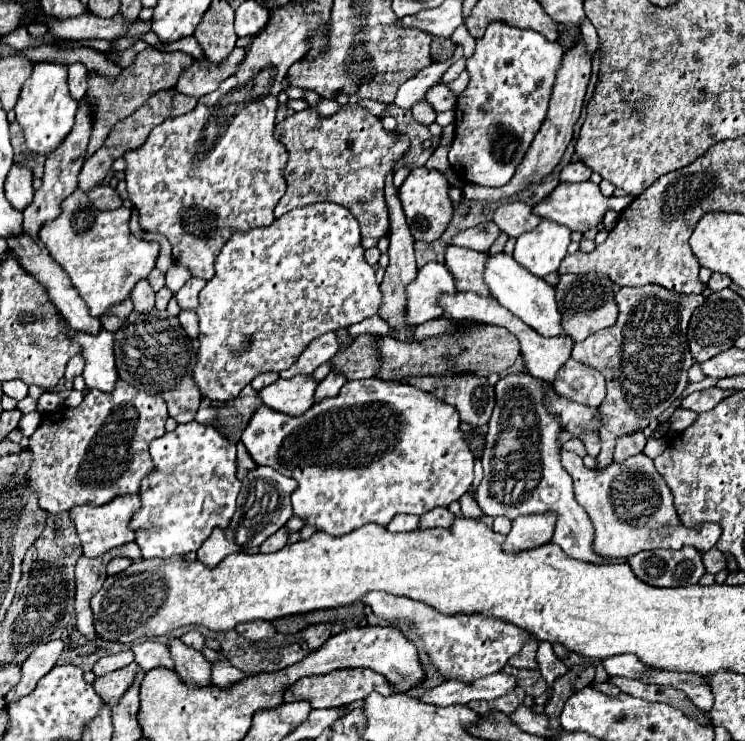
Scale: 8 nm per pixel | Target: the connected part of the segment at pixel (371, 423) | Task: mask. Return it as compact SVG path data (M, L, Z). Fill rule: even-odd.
M368 378L368 380L350 380L338 396L334 398L324 398L318 404L314 404L310 410L306 410L302 416L288 416L282 412L276 412L268 406L258 406L256 414L252 414L246 430L242 432L242 442L248 450L248 454L254 458L256 464L260 466L272 466L274 470L278 470L284 476L290 476L298 482L298 490L292 496L292 506L294 506L294 514L302 516L306 520L306 524L314 524L318 530L328 532L328 534L348 534L364 524L380 524L386 526L396 514L426 514L436 506L448 506L450 502L458 500L464 492L468 492L472 480L474 480L474 454L468 448L466 440L462 438L460 432L460 418L456 416L456 410L452 406L448 406L446 402L440 402L436 396L414 388L410 384L394 384L394 382L382 382L378 378Z

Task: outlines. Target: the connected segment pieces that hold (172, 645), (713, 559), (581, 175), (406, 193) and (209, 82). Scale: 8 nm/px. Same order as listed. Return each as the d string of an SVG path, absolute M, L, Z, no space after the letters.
M170 638L168 650L174 660L174 670L186 684L210 684L210 662L202 656L202 652L184 646L178 638Z
M710 548L708 552L704 552L704 554L702 554L702 560L704 560L706 572L710 572L710 574L718 574L720 570L726 568L724 554L722 554L718 548Z
M570 162L568 166L562 168L560 172L560 182L584 182L590 180L592 170L588 166L584 166L582 162Z
M414 168L404 180L400 188L400 202L414 240L434 242L444 234L448 222L452 220L452 202L448 198L448 188L450 186L446 178L438 170L430 170L430 168Z
M234 48L232 54L220 64L212 64L208 62L208 58L194 60L194 64L188 66L184 74L180 74L176 82L176 90L180 94L194 96L194 98L214 92L222 80L226 80L228 76L232 76L238 70L240 62L244 60L244 54L246 54L244 48Z

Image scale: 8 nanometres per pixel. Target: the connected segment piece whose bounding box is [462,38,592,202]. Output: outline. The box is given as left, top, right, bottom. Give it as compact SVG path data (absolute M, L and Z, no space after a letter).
M580 38L576 42L576 46L572 50L568 50L560 62L558 68L558 76L556 76L556 84L554 84L554 92L550 98L550 106L548 106L548 116L542 124L542 128L538 130L538 134L534 136L534 142L530 144L522 164L518 166L512 182L508 182L506 186L500 188L480 188L480 186L472 186L472 184L464 184L462 192L468 200L484 200L484 202L494 202L494 200L502 200L502 198L510 198L514 194L518 194L520 190L524 190L528 184L532 182L540 182L546 174L550 174L554 170L554 166L560 162L564 150L568 148L572 134L574 134L574 124L580 118L582 112L582 104L584 104L584 94L586 94L586 86L590 80L590 72L592 72L592 56L586 50L586 42Z

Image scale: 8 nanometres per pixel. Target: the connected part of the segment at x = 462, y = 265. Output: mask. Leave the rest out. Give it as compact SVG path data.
M448 246L446 250L446 266L458 278L460 292L476 292L480 296L492 296L484 280L476 280L482 274L482 266L486 256L482 252L474 252L470 248Z

